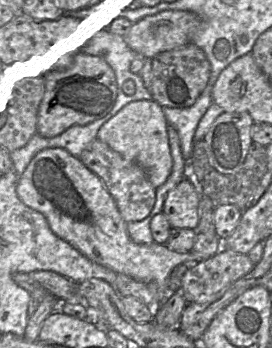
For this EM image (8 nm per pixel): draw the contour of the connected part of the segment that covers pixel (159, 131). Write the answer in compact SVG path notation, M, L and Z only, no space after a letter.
M154 100L130 102L100 127L96 137L125 159L140 165L156 189L165 183L172 170L168 123L162 108Z

